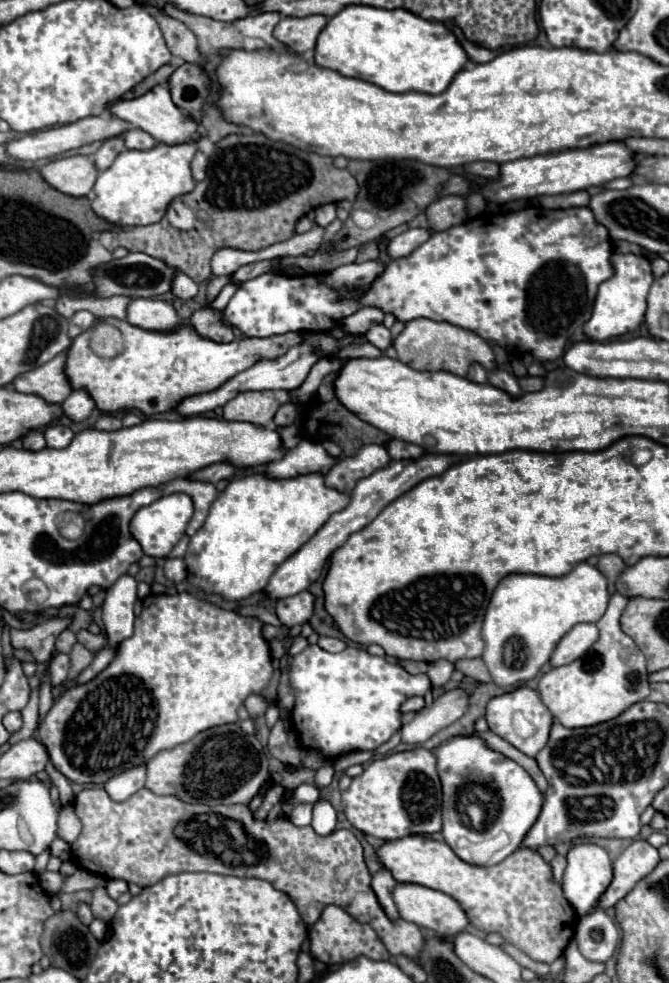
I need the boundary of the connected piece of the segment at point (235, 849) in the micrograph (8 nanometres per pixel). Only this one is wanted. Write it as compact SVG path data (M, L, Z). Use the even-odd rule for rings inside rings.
M103 787L85 789L75 797L73 807L83 823L83 831L71 849L77 865L85 867L87 871L107 879L123 879L139 887L155 885L161 881L161 877L183 871L211 871L219 875L265 879L275 889L289 895L307 925L313 925L327 905L339 905L357 921L369 923L391 955L403 955L419 963L419 955L425 945L421 929L403 919L387 919L371 889L371 875L363 861L363 847L347 829L335 829L331 835L319 837L311 827L295 827L289 823L289 819L273 819L271 823L255 821L247 805L189 805L177 801L177 797L149 793L149 789L137 791L133 797L129 797L129 801L123 803L111 801Z

